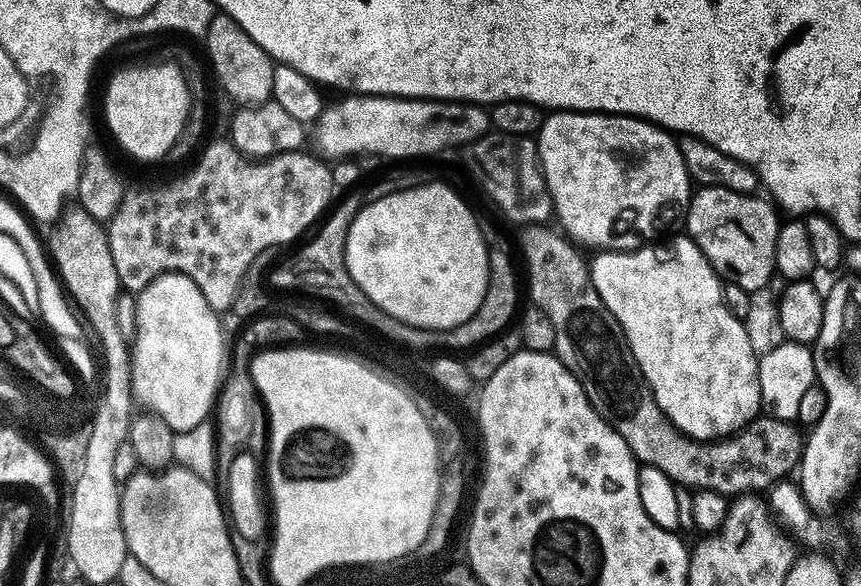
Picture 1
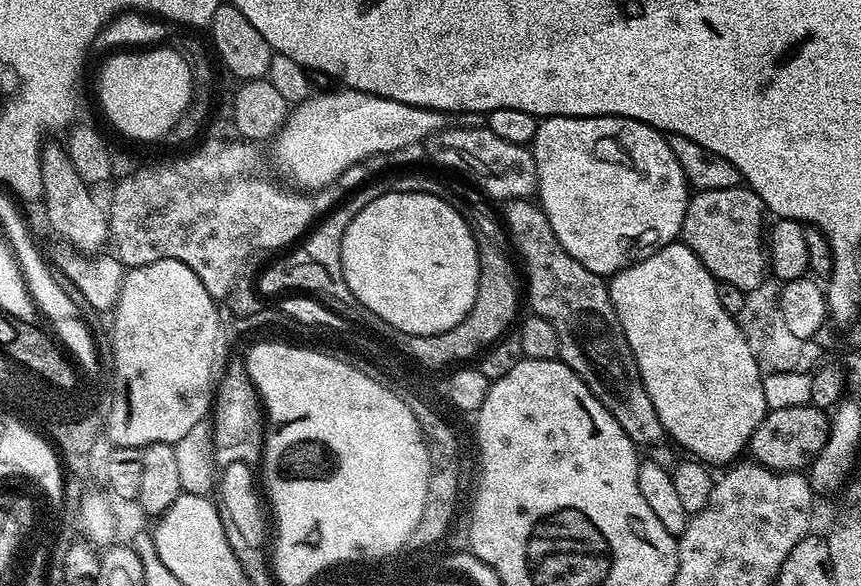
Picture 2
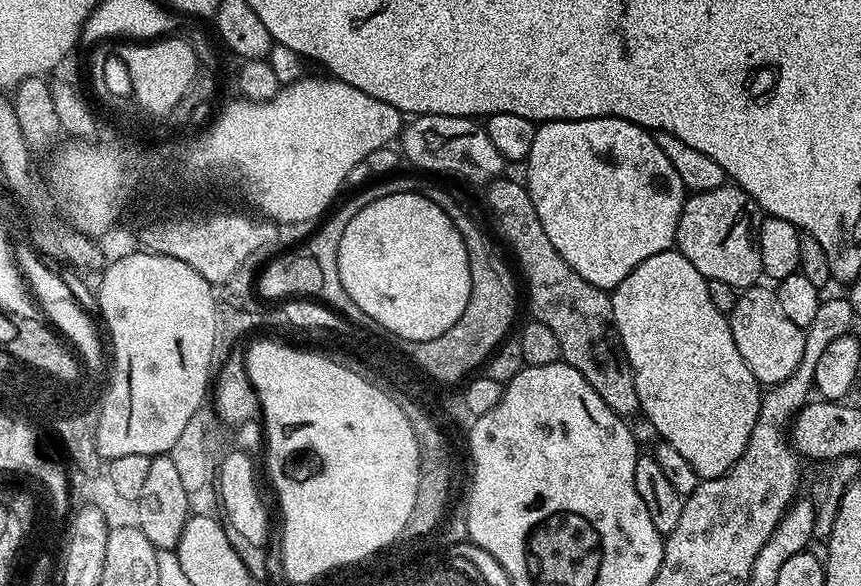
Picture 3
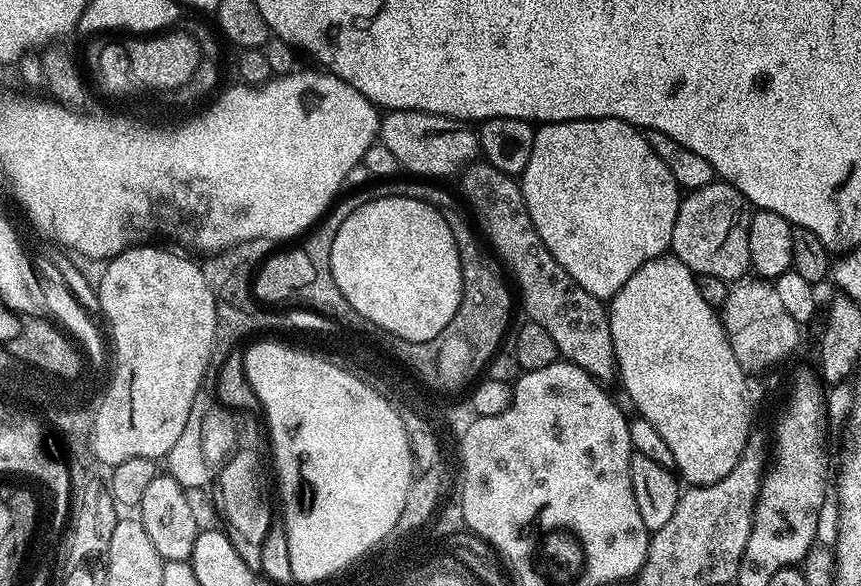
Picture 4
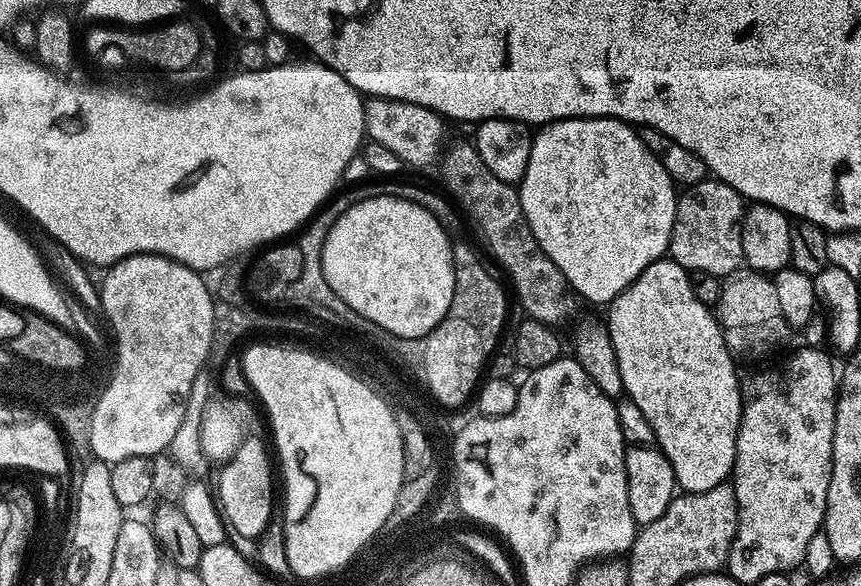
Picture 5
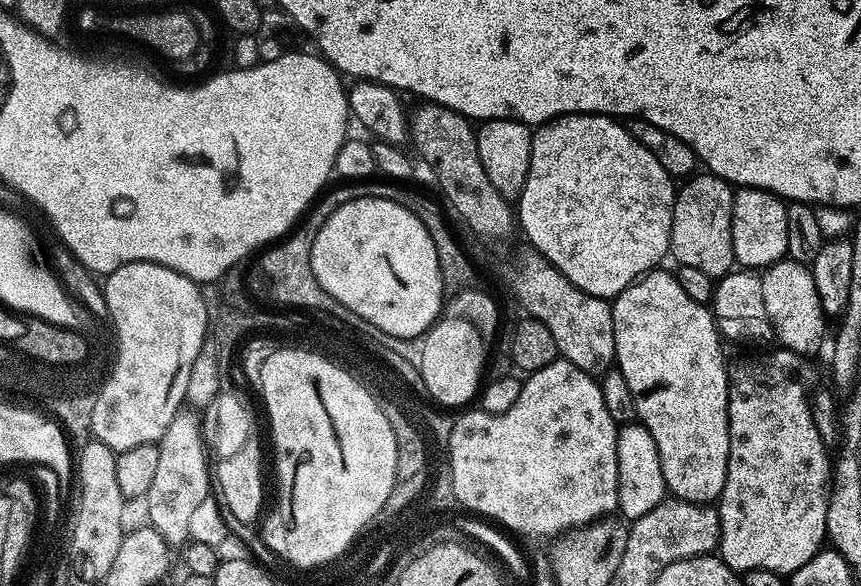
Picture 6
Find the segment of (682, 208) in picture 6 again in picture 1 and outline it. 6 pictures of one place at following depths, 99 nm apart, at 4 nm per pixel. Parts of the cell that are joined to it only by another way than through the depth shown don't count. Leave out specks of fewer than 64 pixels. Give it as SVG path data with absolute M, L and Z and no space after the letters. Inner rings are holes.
M700 186L693 191L692 199L688 202L686 235L689 240L694 241L698 250L702 250L702 254L710 262L717 276L723 278L727 283L737 284L742 286L742 290L753 293L760 288L769 287L773 283L772 276L774 277L776 272L774 246L778 240L778 230L782 220L781 217L776 217L775 211L777 212L777 209L763 195Z

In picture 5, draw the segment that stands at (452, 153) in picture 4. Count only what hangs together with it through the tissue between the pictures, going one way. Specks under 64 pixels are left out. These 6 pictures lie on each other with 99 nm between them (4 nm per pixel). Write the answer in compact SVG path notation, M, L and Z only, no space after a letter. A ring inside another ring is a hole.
M374 96L364 100L364 130L367 139L378 146L387 146L409 169L435 165L442 152L445 117L414 102Z

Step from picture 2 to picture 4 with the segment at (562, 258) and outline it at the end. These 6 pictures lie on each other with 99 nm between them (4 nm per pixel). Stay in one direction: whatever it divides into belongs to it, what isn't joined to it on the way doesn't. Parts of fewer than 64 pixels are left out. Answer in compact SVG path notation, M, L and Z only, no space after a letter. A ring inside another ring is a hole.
M487 162L469 164L459 180L460 188L476 215L478 228L480 223L479 231L482 236L484 231L485 238L492 243L493 250L516 279L515 291L519 303L520 300L524 303L524 312L528 315L525 317L548 331L550 338L554 338L554 346L558 346L561 357L567 363L578 366L597 382L605 382L611 376L613 379L618 369L605 301L582 290L582 286L578 286L578 282L574 282L574 278L558 266L554 254L546 250L542 238L538 238L538 230L534 230L534 222L530 222L519 183L513 177L491 168Z

